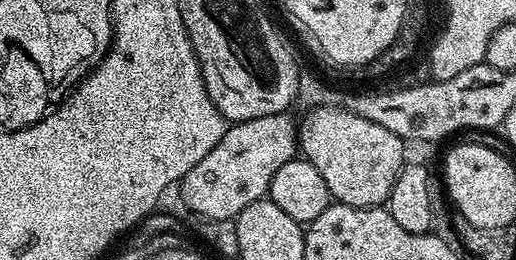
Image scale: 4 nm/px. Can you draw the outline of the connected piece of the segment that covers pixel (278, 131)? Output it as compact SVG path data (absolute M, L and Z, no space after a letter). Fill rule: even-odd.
M286 112L232 123L219 140L219 144L215 144L215 148L211 148L211 152L207 152L207 156L203 156L203 160L199 160L199 164L195 164L195 168L191 168L191 172L187 172L187 176L181 179L180 201L186 209L191 213L202 213L203 216L209 216L214 220L227 221L236 219L237 214L243 212L243 208L247 208L247 204L255 204L266 197L271 176L275 176L275 172L283 168L283 164L287 164L299 154L299 126L295 118L293 122L291 115L292 113Z

